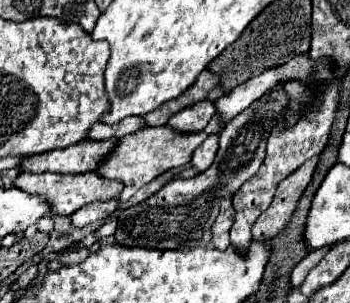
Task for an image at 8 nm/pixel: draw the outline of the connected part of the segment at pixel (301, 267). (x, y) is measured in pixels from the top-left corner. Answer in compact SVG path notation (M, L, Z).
M321 247L321 249L311 251L311 253L293 269L293 273L291 273L291 285L293 285L293 287L301 287L301 283L303 283L305 277L307 277L307 273L323 259L323 255L325 255L329 249L331 249L331 247Z

